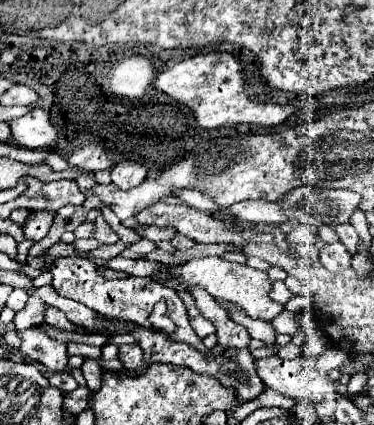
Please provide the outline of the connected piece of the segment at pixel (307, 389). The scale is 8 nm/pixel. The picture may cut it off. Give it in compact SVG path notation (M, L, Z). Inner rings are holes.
M265 357L255 361L257 375L261 381L285 395L291 397L295 403L313 405L313 391L321 387L323 375L315 369L315 357L295 357L295 359L281 359L281 357Z

